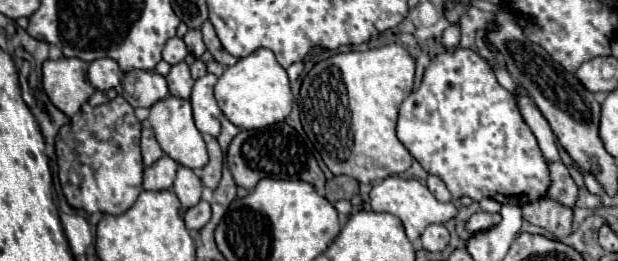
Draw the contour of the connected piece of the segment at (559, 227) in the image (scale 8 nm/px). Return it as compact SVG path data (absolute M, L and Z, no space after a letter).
M550 198L522 206L524 220L550 230L558 240L572 232L572 216L574 216L572 208Z

